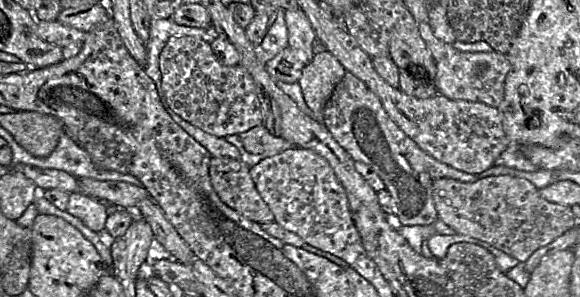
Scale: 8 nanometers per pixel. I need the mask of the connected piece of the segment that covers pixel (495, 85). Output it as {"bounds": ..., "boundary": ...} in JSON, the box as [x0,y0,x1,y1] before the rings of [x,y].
{"bounds":[418,23,511,108],"boundary":[[[419,23],[418,31],[437,66],[434,85],[439,95],[452,100],[479,102],[499,108],[504,100],[505,80],[511,70],[507,56],[498,52],[461,52],[438,39],[428,23]]]}

